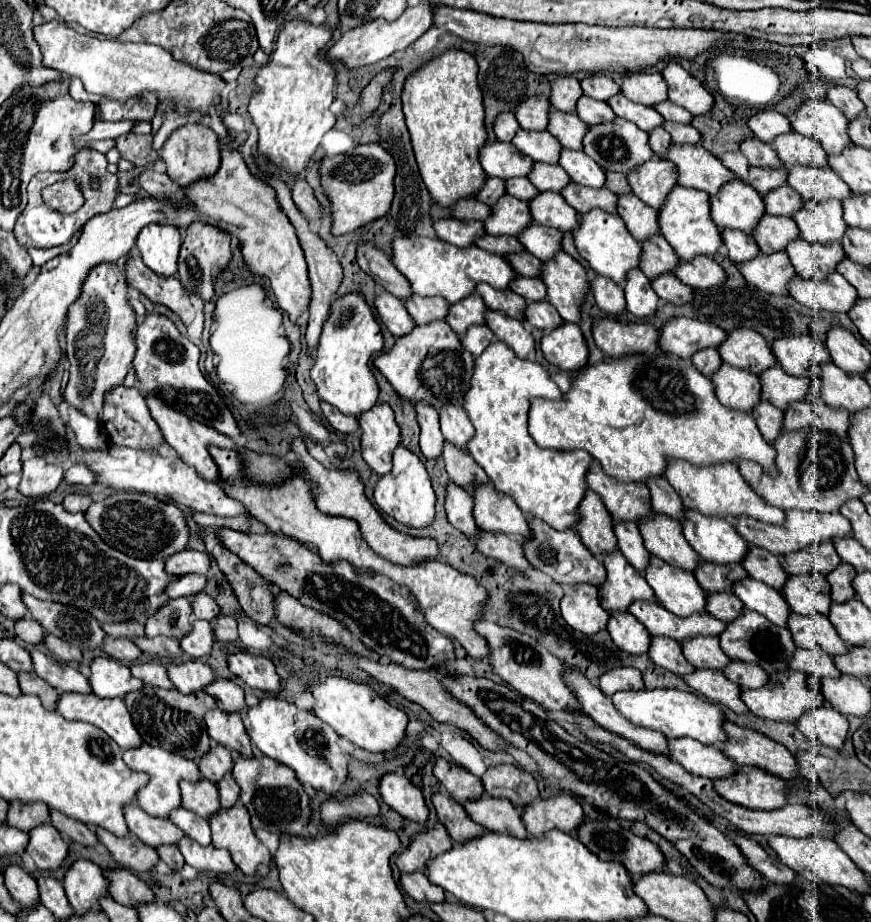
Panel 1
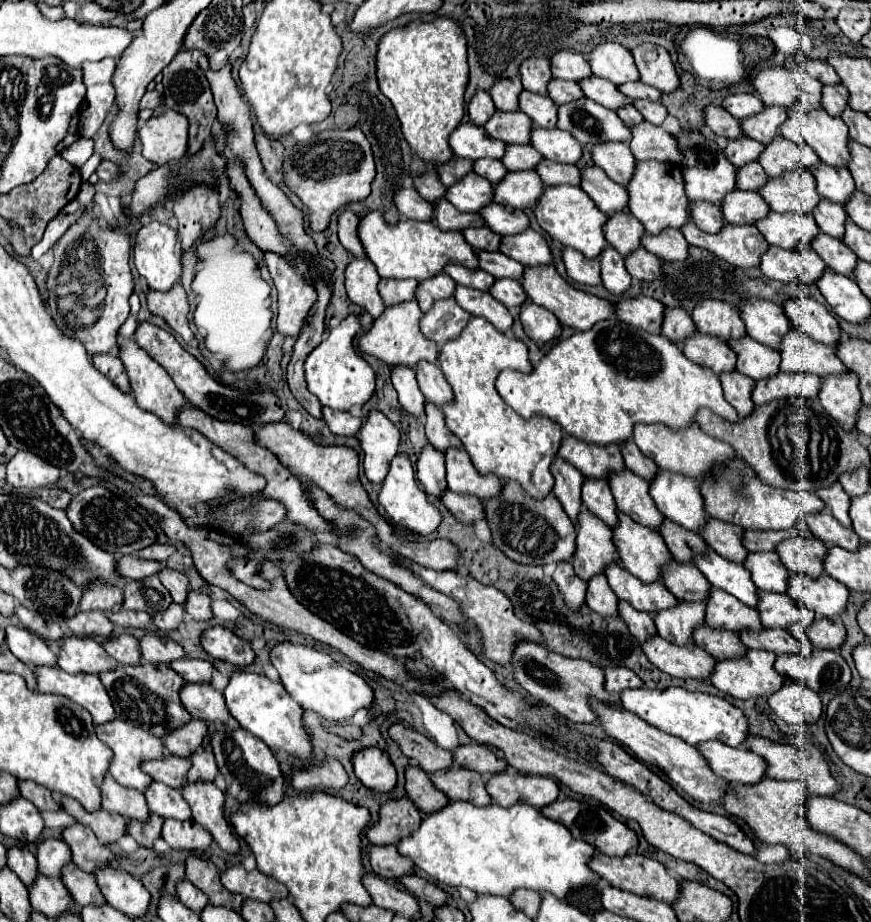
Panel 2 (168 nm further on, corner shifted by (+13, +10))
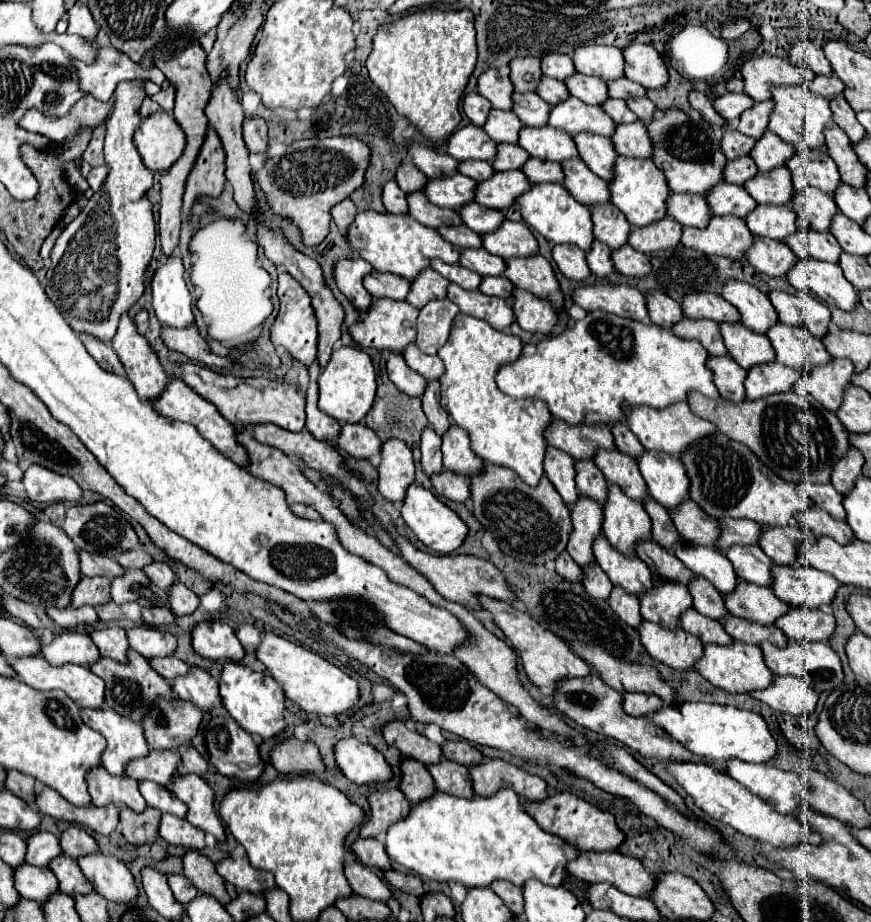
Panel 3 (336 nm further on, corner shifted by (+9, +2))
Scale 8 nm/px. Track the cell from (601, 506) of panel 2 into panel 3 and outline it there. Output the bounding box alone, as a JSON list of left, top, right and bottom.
[576,461,608,505]

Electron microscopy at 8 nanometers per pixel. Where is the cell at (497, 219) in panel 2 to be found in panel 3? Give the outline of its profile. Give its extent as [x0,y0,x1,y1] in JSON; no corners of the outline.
[460,201,506,235]

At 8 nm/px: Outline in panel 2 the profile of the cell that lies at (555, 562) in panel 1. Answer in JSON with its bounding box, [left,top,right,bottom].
[484,481,576,565]

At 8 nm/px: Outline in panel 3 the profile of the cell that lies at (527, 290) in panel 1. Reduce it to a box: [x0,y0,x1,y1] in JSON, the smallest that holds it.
[460,249,506,277]

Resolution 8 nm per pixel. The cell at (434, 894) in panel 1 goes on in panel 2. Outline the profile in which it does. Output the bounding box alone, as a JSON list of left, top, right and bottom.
[366,845,414,879]

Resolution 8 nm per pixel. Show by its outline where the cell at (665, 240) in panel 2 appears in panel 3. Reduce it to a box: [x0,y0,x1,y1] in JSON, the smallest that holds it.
[630,219,682,253]

